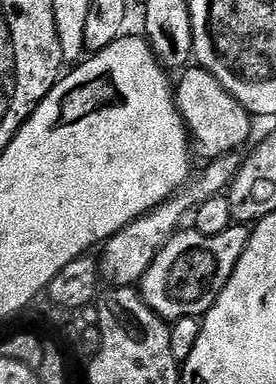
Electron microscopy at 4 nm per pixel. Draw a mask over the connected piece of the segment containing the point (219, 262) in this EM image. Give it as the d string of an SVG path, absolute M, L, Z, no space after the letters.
M233 223L221 235L201 235L194 227L175 233L161 247L157 259L145 271L141 282L142 304L147 305L168 323L183 317L202 318L217 303L225 283L233 275L241 255L251 238L251 229L243 223Z

